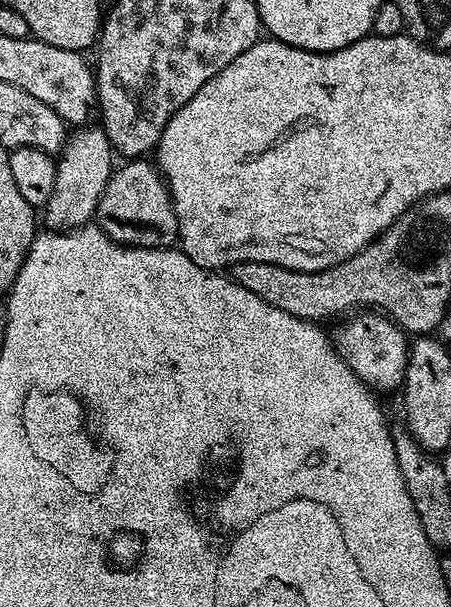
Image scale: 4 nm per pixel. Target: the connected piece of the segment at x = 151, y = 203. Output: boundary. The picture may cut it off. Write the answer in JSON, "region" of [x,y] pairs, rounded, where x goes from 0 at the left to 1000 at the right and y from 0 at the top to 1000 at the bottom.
{"region":[[[284,264],[266,272],[251,278],[213,344],[211,364],[226,382],[244,389],[244,395],[279,405],[388,407],[399,390],[395,356],[386,349],[381,318],[373,315],[361,287],[328,264]]]}

